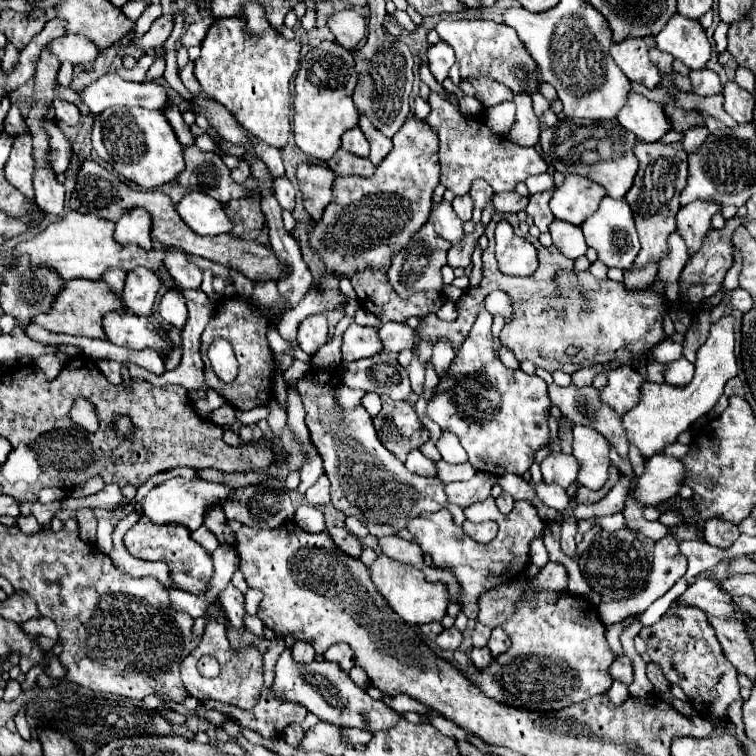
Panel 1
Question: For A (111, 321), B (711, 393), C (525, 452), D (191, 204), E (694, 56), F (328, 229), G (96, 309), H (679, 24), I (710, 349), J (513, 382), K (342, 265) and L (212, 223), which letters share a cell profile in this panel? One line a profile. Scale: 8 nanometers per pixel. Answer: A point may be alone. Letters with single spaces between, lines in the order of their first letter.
A
B I
C J
D L
E H
F K
G

